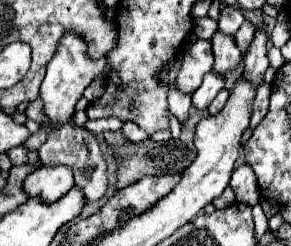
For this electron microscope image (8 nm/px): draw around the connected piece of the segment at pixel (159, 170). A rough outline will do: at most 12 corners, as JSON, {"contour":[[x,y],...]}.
{"contour":[[102,134],[120,164],[118,188],[182,174],[196,158],[180,140]]}

